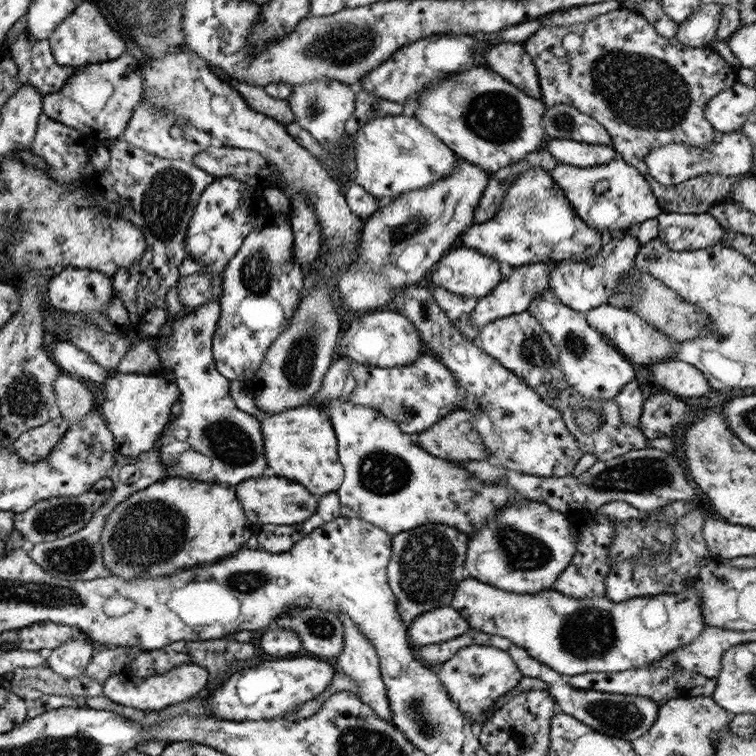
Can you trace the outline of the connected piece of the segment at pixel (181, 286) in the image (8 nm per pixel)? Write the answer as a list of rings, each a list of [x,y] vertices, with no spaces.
[[[194,273],[177,280],[176,296],[184,311],[220,297],[221,280],[222,278],[211,279],[211,276],[203,276],[201,273]]]

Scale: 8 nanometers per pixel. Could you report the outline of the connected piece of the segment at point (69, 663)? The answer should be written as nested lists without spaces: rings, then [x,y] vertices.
[[[80,633],[75,638],[67,638],[63,644],[47,652],[46,665],[61,678],[71,678],[84,672],[90,661],[91,640]]]

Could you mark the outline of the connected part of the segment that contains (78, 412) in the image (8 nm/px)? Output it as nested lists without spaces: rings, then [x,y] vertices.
[[[58,368],[58,375],[53,381],[53,396],[55,396],[55,413],[65,419],[78,423],[92,410],[92,395],[81,381],[77,381]]]

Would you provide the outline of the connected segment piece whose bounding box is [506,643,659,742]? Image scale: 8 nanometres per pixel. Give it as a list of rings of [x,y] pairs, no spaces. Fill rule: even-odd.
[[[511,643],[506,651],[523,677],[537,677],[548,684],[547,691],[554,698],[559,711],[572,716],[575,720],[605,736],[630,742],[641,737],[655,720],[659,705],[650,698],[571,688],[570,684],[563,682],[563,675],[531,658],[523,648]]]

